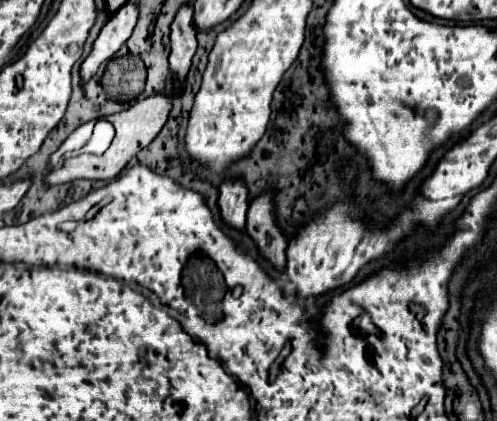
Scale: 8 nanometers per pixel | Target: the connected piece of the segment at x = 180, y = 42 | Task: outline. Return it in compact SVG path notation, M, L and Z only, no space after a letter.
M185 3L177 11L173 23L171 23L171 55L169 65L171 73L179 77L179 81L185 81L185 75L191 65L191 57L197 49L197 27L193 23L193 5Z

